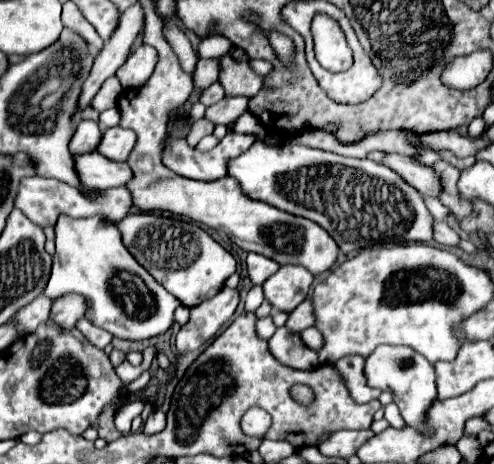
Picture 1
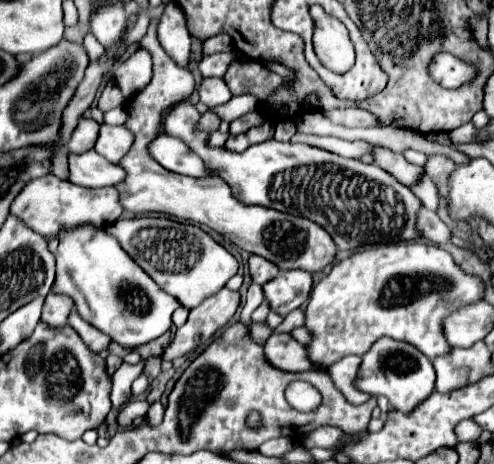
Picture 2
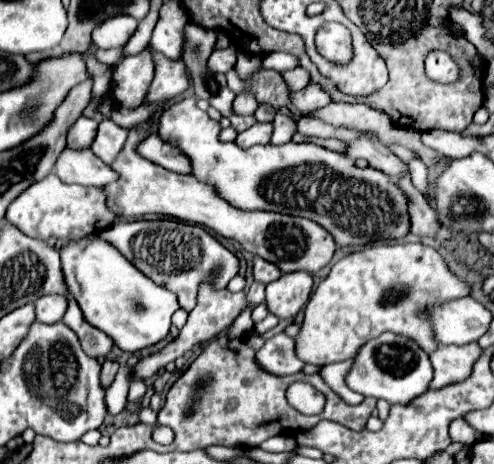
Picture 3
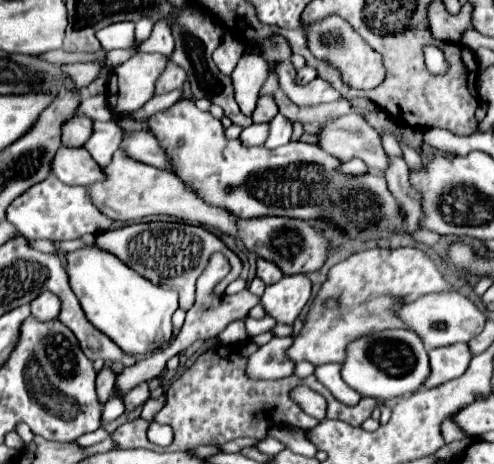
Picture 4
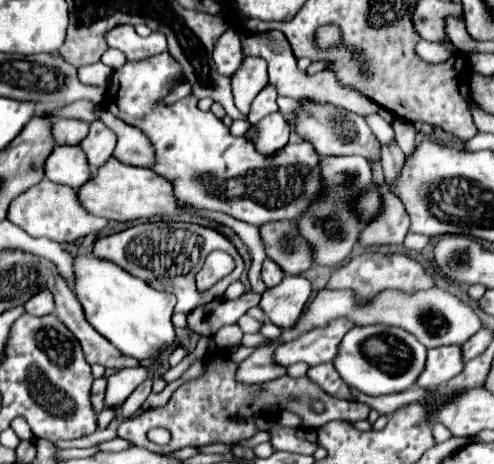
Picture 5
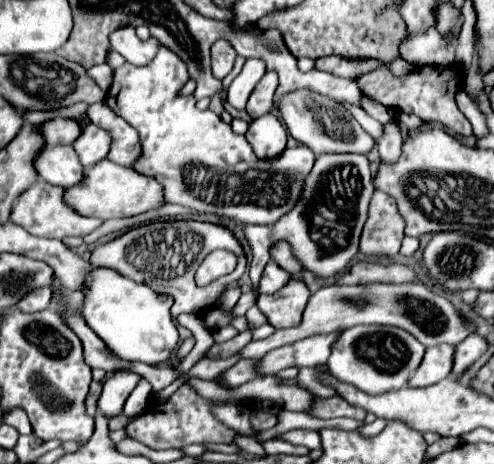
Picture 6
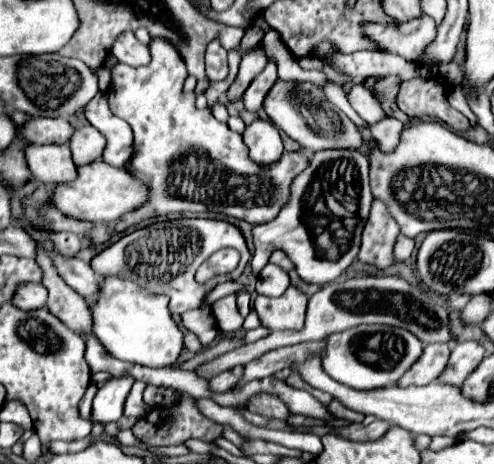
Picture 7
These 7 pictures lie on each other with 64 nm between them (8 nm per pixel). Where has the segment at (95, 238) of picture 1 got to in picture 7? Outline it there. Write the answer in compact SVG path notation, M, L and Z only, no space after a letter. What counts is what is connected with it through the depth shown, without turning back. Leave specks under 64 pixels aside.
M106 276L100 282L100 296L90 306L96 338L118 360L164 368L176 362L184 348L184 334L168 312L168 296L156 296L128 278Z

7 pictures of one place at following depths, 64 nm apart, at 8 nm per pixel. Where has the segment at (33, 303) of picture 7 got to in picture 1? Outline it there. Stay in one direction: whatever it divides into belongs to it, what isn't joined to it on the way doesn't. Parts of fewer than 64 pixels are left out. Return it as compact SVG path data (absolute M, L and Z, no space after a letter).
M68 294L68 296L62 296L60 300L54 302L52 306L52 320L60 326L60 328L74 328L76 322L80 318L86 316L86 310L88 310L88 304L86 304L86 298L80 296L80 294Z

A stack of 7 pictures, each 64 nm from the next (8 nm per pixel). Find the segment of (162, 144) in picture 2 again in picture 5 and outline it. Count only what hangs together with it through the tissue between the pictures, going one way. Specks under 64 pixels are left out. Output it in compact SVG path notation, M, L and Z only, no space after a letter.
M100 110L100 120L110 124L110 128L118 136L118 144L114 150L116 158L124 160L124 164L136 164L136 166L152 166L154 164L154 146L142 130L122 122L108 110Z

